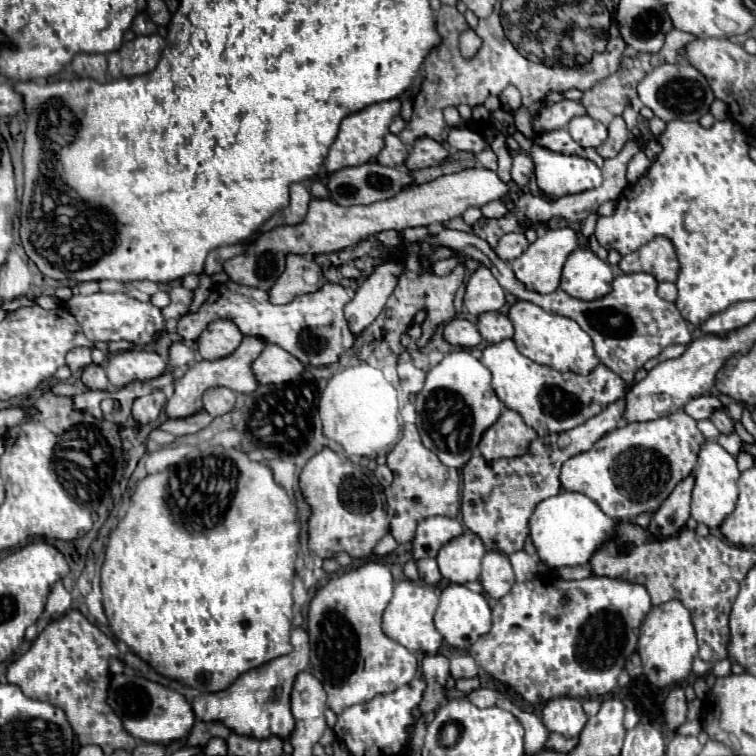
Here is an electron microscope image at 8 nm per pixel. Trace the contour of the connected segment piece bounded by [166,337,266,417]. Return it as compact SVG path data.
M244 337L240 347L232 355L216 359L216 361L202 359L202 361L192 363L190 369L184 373L184 377L176 381L174 395L170 397L170 401L166 405L166 415L168 417L188 417L188 415L200 411L202 409L202 393L210 387L222 385L222 387L228 387L238 393L252 393L258 387L258 379L254 377L252 363L256 361L256 357L262 353L264 347L266 347L266 343L262 341L262 337Z

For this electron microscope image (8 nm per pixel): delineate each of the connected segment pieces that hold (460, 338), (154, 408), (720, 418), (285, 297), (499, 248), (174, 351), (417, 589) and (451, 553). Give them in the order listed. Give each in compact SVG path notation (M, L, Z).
M452 319L444 329L444 337L448 343L458 347L476 347L482 343L482 335L478 333L476 323L468 319Z
M152 391L150 395L138 397L132 405L132 417L138 423L152 423L158 421L162 409L166 405L166 397L162 391Z
M722 411L714 413L712 423L718 427L720 433L732 433L734 431L734 421L728 417L728 413L722 413Z
M300 255L286 257L286 269L268 291L270 303L284 305L298 295L314 293L324 285L322 269L314 261L306 261Z
M508 233L498 241L494 251L502 261L514 261L516 257L520 257L528 249L528 245L530 243L524 237L524 233Z
M174 343L170 347L170 365L174 367L186 367L194 361L194 351L190 347L186 347L184 343Z
M404 579L404 581L396 583L394 595L392 595L388 607L384 609L382 629L390 639L398 641L412 653L422 651L426 655L434 655L434 653L438 653L438 649L442 645L442 635L434 627L436 607L438 607L438 593L432 587Z
M466 531L464 535L446 543L438 553L438 567L446 581L468 583L480 577L480 563L486 549L478 535Z

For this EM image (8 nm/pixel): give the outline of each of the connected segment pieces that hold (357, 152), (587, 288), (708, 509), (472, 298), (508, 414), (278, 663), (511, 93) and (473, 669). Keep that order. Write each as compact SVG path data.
M392 99L392 101L382 101L382 103L374 103L358 113L348 115L342 125L340 125L340 133L336 137L336 141L332 143L328 157L326 157L326 171L334 173L338 169L344 167L354 167L354 165L364 165L372 159L376 159L376 155L380 153L382 145L384 145L384 135L388 133L388 127L392 123L392 119L400 115L400 99Z
M578 247L570 253L564 269L560 289L564 289L570 297L582 301L594 301L610 293L614 281L614 273L610 263L598 259L590 249Z
M706 441L698 455L698 467L696 467L696 485L692 491L692 517L698 523L712 527L720 527L720 523L734 511L736 499L738 499L738 481L740 471L736 467L736 459L718 443Z
M478 267L468 285L466 285L466 295L464 295L464 305L470 315L478 317L486 311L500 311L504 305L504 289L500 283L494 279L488 267Z
M504 409L498 421L482 435L478 447L484 459L520 457L526 453L532 439L536 439L536 431L522 421L520 413Z
M294 627L292 629L292 651L288 655L276 657L274 661L268 661L266 665L260 665L258 669L250 669L246 673L242 673L230 687L218 691L218 693L202 693L192 701L192 709L196 713L198 719L202 721L222 721L226 727L230 727L232 731L236 731L238 735L246 735L246 737L256 737L256 739L266 739L266 737L280 737L280 739L288 739L292 729L294 729L294 717L290 713L290 691L292 691L292 683L296 679L296 675L304 669L308 669L310 665L310 645L308 645L308 633L304 627Z
M508 85L502 93L500 93L500 103L502 103L502 109L508 111L508 113L514 113L522 103L520 103L520 93L514 85Z
M460 655L450 661L450 671L454 679L466 679L478 675L478 665L470 655Z

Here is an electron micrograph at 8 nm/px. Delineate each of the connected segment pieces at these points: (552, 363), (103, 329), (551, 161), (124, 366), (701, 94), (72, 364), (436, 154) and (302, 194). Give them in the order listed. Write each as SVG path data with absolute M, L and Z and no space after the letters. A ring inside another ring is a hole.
M516 301L512 305L508 317L516 329L512 339L518 347L518 351L524 353L528 359L532 359L540 365L548 365L558 371L572 371L572 373L582 373L582 375L590 373L600 363L600 359L594 353L590 335L586 331L582 331L576 321L556 315L556 313L548 313L542 307L528 303L528 301Z
M94 293L94 295L74 295L66 307L78 319L84 335L94 341L130 341L134 345L146 347L154 341L156 331L164 331L166 321L158 307L150 301L142 303L126 293Z
M532 143L528 155L536 167L538 187L550 197L582 193L602 185L602 171L590 159L554 153L538 143Z
M122 351L108 359L106 375L114 387L124 387L132 381L156 379L170 371L164 357L154 351Z
M664 63L656 67L652 73L648 73L640 83L638 83L638 97L640 101L654 111L656 117L662 121L698 121L704 113L708 113L710 103L714 101L714 93L704 79L700 71L696 71L692 65L680 65L680 63Z
M88 347L72 349L72 351L68 353L68 357L66 357L68 367L70 367L72 371L80 371L80 369L84 369L86 365L90 365L90 363L92 363L90 353L92 353L92 349L88 349Z
M422 137L410 147L410 155L406 159L406 169L424 169L424 167L434 167L440 165L450 157L450 151L444 149L444 145L436 143L434 139Z
M302 183L290 185L290 205L284 209L284 223L286 225L302 223L302 219L304 219L304 215L308 211L310 199L312 199L312 195Z

